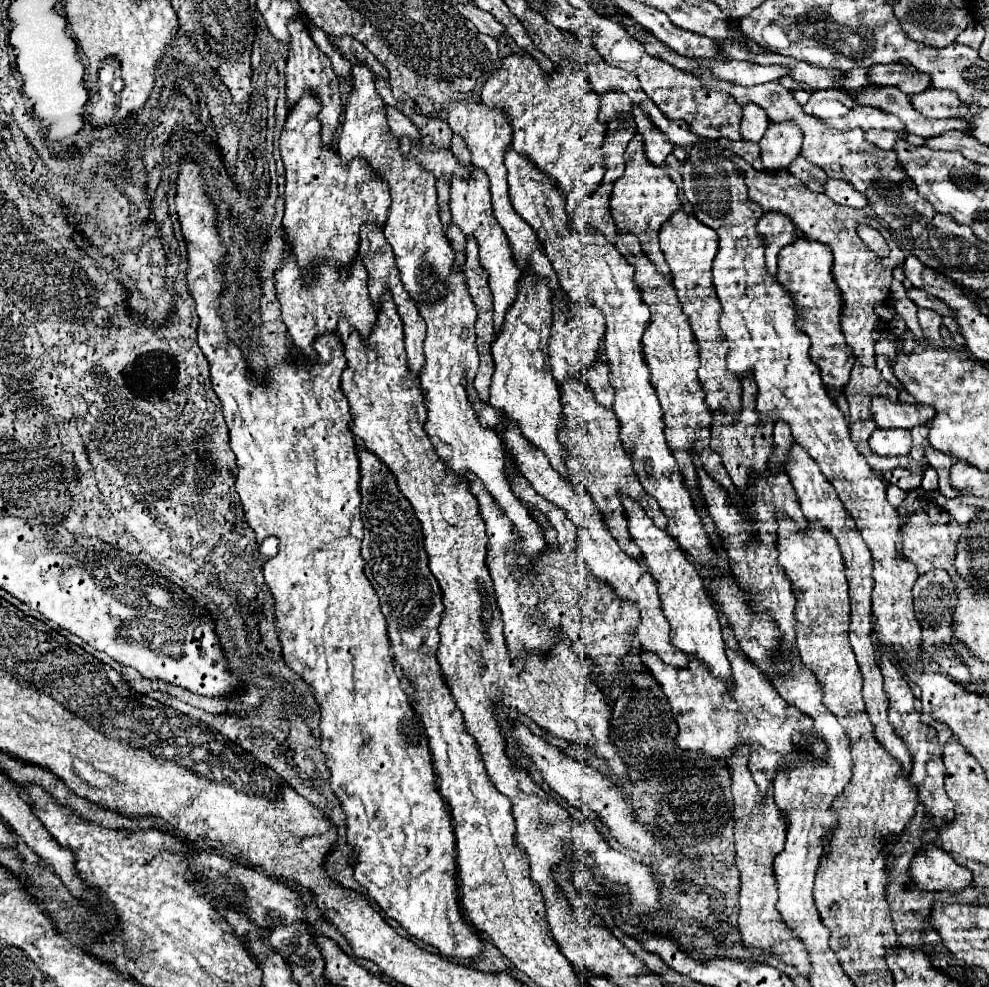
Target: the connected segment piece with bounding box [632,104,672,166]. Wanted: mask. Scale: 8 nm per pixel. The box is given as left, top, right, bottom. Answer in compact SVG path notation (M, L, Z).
M636 104L632 106L632 114L634 114L634 120L636 120L638 132L644 136L644 148L646 148L648 160L652 160L652 164L664 166L664 158L672 152L668 140L660 134L660 130L656 130L654 124L650 124L646 114Z

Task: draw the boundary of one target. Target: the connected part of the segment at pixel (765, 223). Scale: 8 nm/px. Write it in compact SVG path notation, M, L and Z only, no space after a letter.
M768 212L758 220L758 232L764 236L766 242L766 266L770 270L770 274L776 274L776 256L778 252L792 244L800 232L798 228L792 224L792 220L788 216L782 216L780 212Z

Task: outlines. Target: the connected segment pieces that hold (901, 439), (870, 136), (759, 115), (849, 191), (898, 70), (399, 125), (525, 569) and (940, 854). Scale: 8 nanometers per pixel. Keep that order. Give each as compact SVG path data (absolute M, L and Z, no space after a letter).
M874 430L870 436L870 448L880 456L902 456L908 454L912 448L912 436L910 430Z
M888 130L864 132L864 138L866 138L870 144L874 144L874 146L878 146L878 148L882 148L882 150L892 150L892 148L894 148L894 142L898 140L896 132L888 132Z
M748 104L748 108L742 108L744 116L740 122L740 136L748 142L758 142L766 128L768 128L768 116L762 108L756 108L756 104Z
M828 180L824 194L842 206L852 206L852 208L868 206L868 198L864 194L860 194L858 190L854 190L852 184L848 184L844 180Z
M876 64L870 68L870 76L880 86L896 86L904 94L916 94L930 88L932 78L910 64Z
M386 106L386 112L388 112L388 124L390 124L390 130L396 138L402 138L402 136L412 136L412 140L420 140L420 132L418 128L396 108L390 108Z
M508 468L504 470L512 492L516 498L532 512L540 512L550 520L552 528L558 532L558 550L542 548L538 558L524 556L522 552L508 552L506 548L520 540L520 534L514 532L514 524L504 516L500 506L494 502L490 492L468 472L470 492L480 502L480 512L486 522L486 532L489 537L487 548L488 568L494 580L494 590L498 596L498 604L502 610L504 632L508 640L508 650L512 656L524 656L524 652L548 652L552 648L552 640L556 640L556 628L564 630L564 636L572 640L572 648L578 656L588 654L598 666L604 670L604 680L616 680L620 674L616 672L620 662L626 658L634 634L632 630L640 622L638 608L630 600L618 598L612 586L602 582L588 568L584 554L578 546L578 532L572 520L566 518L562 508L554 506L546 498L534 492L534 488L520 474L512 474Z
M928 844L910 862L910 878L920 890L960 892L972 882L972 872L954 862L940 846Z

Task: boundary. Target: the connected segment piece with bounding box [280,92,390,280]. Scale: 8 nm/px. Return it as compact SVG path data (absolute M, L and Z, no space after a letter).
M304 92L302 98L288 110L288 116L280 134L280 156L286 170L286 210L284 210L282 226L286 230L288 242L292 244L292 252L298 258L298 266L304 270L306 278L310 276L314 268L314 260L332 258L336 260L340 268L340 276L344 280L344 276L348 274L348 266L352 266L358 254L360 226L364 222L384 226L384 220L390 208L390 188L380 176L376 176L376 172L364 158L354 158L350 164L344 164L336 148L322 144L322 134L320 134L322 126L318 120L320 108L322 104L316 98L316 94Z

